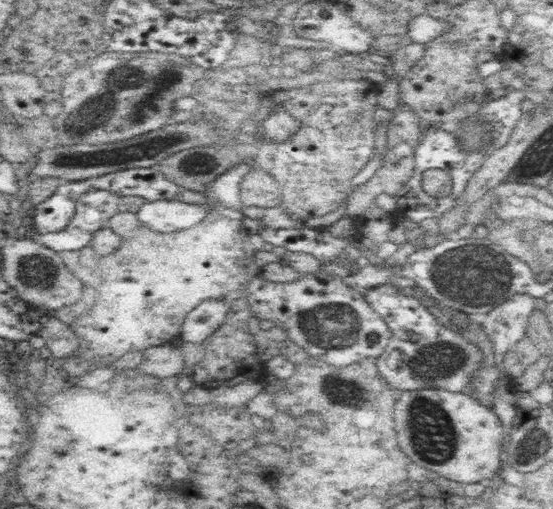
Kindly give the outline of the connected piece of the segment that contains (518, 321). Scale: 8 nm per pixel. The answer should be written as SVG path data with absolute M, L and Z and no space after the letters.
M525 293L505 296L495 302L495 308L491 306L491 309L480 318L484 331L491 336L490 339L496 351L495 366L497 362L503 365L504 353L516 344L518 336L523 336L523 334L517 334L515 330L525 330L525 322L535 309L537 301Z

